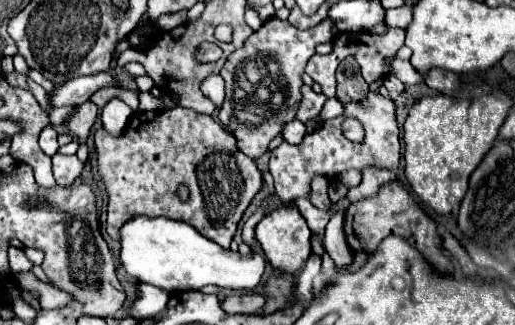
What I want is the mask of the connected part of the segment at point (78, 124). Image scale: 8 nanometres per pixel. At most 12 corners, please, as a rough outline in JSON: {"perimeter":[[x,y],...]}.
{"perimeter":[[91,101],[73,107],[65,127],[77,137],[77,155],[89,157],[87,139],[99,115]]}

